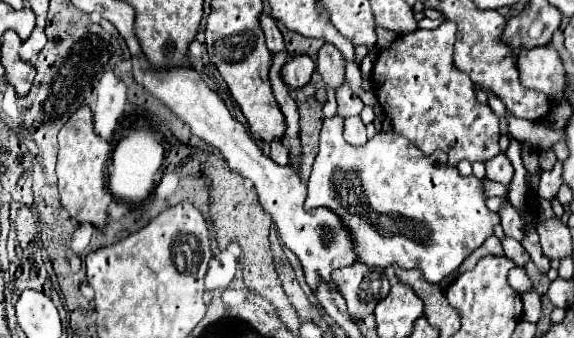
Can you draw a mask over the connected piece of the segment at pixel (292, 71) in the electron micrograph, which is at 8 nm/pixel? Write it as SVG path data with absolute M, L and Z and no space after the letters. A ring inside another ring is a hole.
M296 55L288 59L280 71L282 81L286 83L288 89L304 87L310 81L312 73L314 73L314 61L308 55Z

